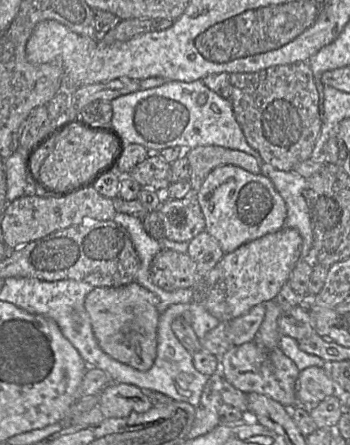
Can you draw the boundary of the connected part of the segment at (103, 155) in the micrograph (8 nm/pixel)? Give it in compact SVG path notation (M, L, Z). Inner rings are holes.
M80 126L65 129L55 138L53 150L43 161L36 181L49 189L64 190L84 182L107 166L118 150L116 139L107 133L93 132Z

